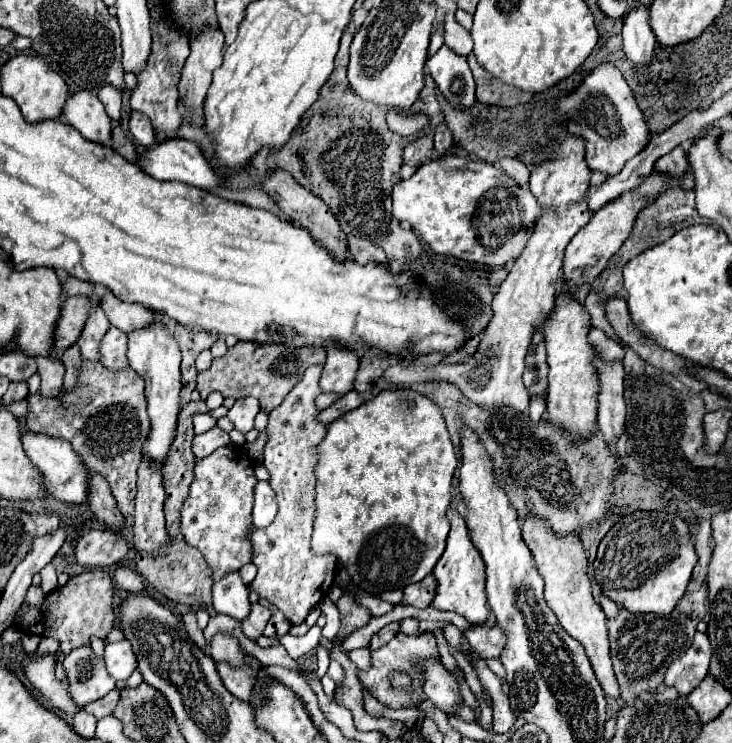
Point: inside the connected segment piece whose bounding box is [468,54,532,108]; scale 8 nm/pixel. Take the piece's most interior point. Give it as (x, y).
(490, 90)

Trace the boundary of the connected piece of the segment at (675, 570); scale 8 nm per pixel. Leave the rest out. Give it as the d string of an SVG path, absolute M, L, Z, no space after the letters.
M632 512L624 516L598 546L594 560L602 594L634 614L670 614L684 596L698 562L686 522L668 512Z

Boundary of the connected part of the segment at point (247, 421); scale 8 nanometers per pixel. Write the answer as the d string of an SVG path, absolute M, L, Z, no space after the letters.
M242 398L242 400L236 400L236 404L230 408L228 418L230 418L230 422L234 424L236 430L246 434L246 432L250 432L254 428L254 418L256 418L258 412L260 412L258 400Z

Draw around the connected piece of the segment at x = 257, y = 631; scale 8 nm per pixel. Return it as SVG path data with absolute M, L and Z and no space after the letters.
M258 602L252 604L250 614L242 620L242 632L244 632L244 636L248 636L250 640L256 640L264 632L270 616L272 614L270 614L270 610L266 606L262 606Z

